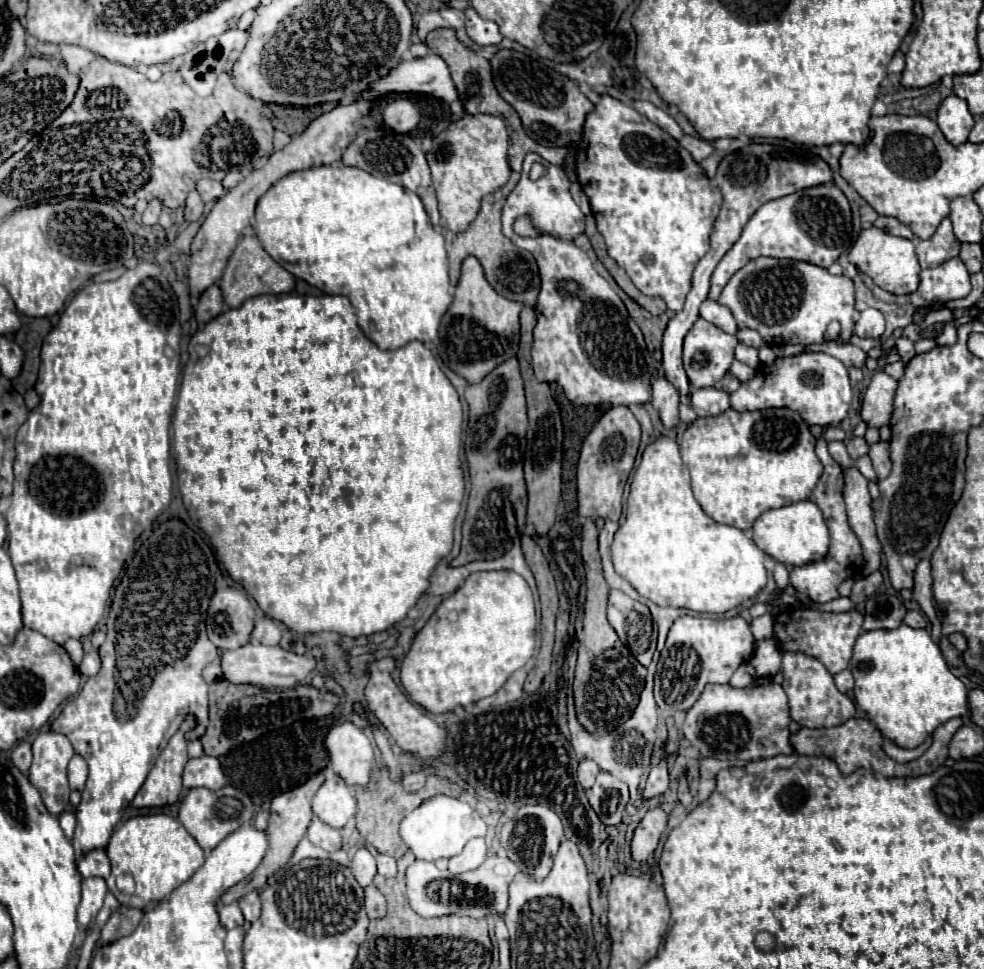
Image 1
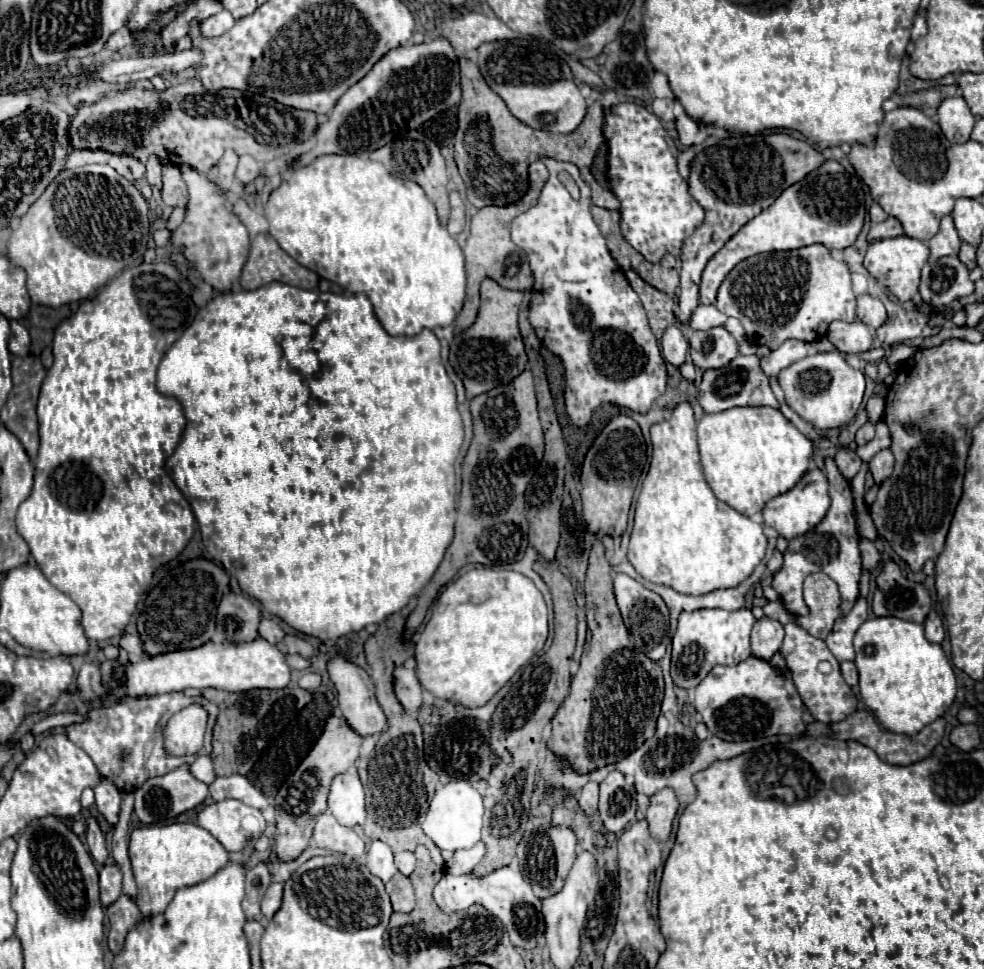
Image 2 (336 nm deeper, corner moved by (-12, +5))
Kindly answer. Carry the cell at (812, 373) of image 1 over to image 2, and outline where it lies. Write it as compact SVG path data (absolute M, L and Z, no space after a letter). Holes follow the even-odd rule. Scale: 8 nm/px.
M840 351L808 355L778 373L786 403L816 429L834 429L850 423L864 396L864 373L852 369Z

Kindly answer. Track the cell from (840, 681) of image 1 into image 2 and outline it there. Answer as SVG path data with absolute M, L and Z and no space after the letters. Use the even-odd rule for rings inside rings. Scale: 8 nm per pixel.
M852 661L840 663L840 671L842 671L844 681L846 681L850 687L856 687L856 685L858 685L858 671L856 671L856 665L854 665Z

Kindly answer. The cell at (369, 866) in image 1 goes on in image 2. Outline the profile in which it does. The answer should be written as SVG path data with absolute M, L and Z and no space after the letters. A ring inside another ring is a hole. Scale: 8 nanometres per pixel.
M372 841L368 855L366 855L366 867L370 869L372 875L380 877L386 883L394 877L394 873L398 873L394 858L395 853L392 851L392 847L388 847L382 841Z

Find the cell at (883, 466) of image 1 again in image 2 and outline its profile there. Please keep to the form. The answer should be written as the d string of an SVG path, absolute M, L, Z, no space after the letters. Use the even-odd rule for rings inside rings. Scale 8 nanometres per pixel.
M882 449L870 461L870 473L872 473L876 485L880 485L884 479L888 479L892 475L892 469L894 469L894 455L890 449Z

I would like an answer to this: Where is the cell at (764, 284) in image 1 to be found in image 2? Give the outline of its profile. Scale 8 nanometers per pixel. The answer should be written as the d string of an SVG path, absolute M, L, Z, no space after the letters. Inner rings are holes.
M808 245L794 251L774 251L760 253L740 261L722 281L716 297L716 307L730 317L740 319L746 339L754 345L766 345L768 349L778 349L786 339L816 341L826 335L832 321L854 321L856 319L856 295L852 293L850 269L842 261L834 261L824 245Z

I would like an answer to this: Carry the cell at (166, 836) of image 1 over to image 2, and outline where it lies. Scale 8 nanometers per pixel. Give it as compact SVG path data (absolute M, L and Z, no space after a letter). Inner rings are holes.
M172 823L172 825L146 825L138 827L130 835L130 859L132 871L138 885L138 907L144 917L160 915L172 901L174 893L182 887L198 885L210 879L216 871L228 865L228 851L216 841L206 829L194 823ZM142 889L148 893L148 901L144 901Z

